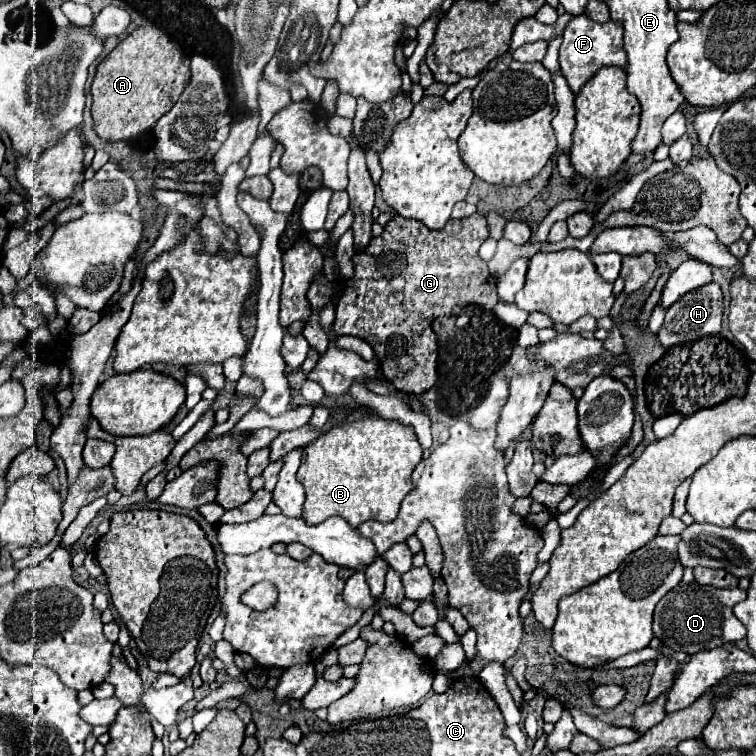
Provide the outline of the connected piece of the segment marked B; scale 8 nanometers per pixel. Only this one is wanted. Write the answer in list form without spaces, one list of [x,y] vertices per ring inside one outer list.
[[[371,417],[331,427],[303,449],[303,463],[297,471],[297,479],[305,487],[305,521],[317,525],[339,515],[351,527],[357,527],[369,519],[395,519],[401,499],[413,487],[411,471],[421,461],[421,455],[423,451],[413,427],[397,421]]]

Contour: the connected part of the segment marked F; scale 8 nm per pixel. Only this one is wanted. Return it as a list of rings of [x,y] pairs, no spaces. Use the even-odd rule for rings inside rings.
[[[577,15],[573,17],[563,31],[563,43],[559,49],[559,63],[561,63],[561,73],[567,79],[569,87],[573,93],[579,93],[579,89],[585,85],[589,77],[603,65],[619,65],[625,67],[627,57],[623,51],[623,29],[613,23],[595,23],[587,15]]]

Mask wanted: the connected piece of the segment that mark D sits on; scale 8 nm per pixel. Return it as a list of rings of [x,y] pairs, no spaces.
[[[679,583],[675,591],[669,591],[659,605],[655,607],[655,621],[653,621],[653,633],[657,639],[663,641],[663,645],[683,651],[683,653],[697,653],[703,649],[713,649],[723,643],[733,643],[745,637],[743,623],[735,617],[733,607],[745,599],[745,591],[735,589],[715,589],[707,585],[685,585]]]

